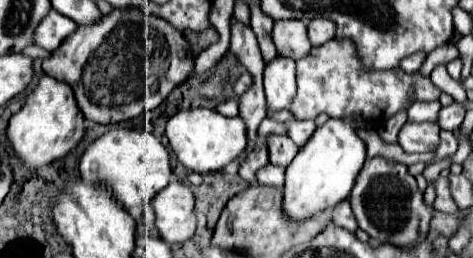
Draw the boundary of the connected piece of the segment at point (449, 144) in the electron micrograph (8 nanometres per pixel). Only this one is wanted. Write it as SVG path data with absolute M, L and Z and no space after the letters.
M441 130L441 144L435 152L435 160L443 160L445 156L451 156L455 154L457 150L457 138L453 132L447 132L447 130Z

